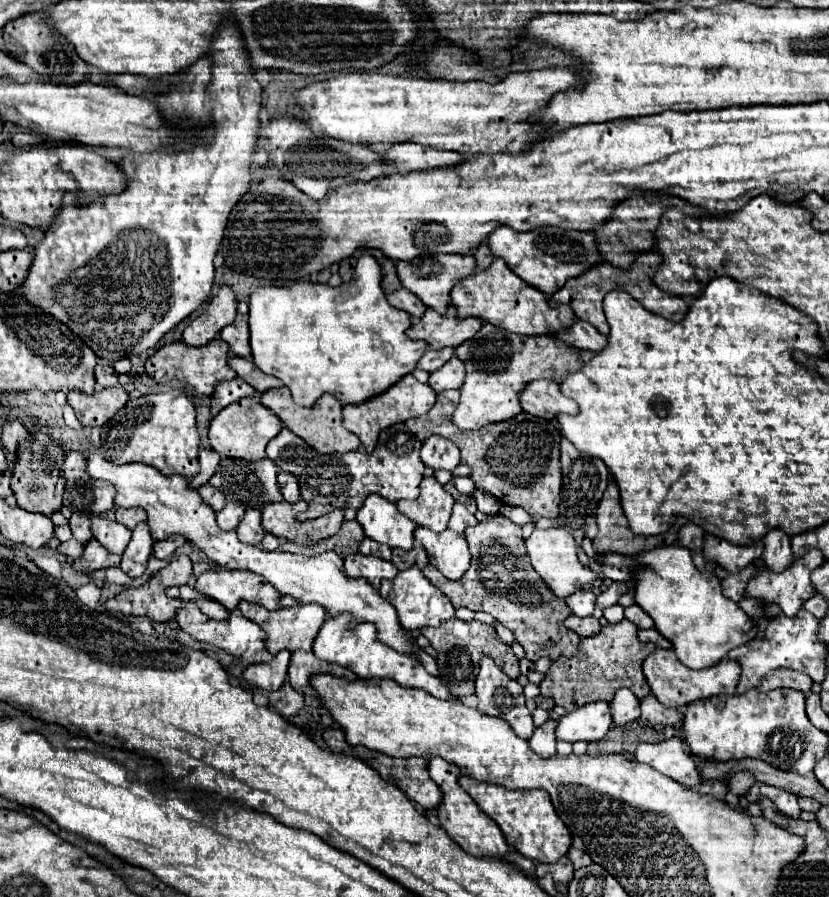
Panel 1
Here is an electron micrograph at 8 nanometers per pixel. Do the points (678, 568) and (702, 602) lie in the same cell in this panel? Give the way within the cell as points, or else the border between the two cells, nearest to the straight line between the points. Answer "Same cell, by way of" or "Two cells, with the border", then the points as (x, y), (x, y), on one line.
Same cell, by way of (698, 592)

